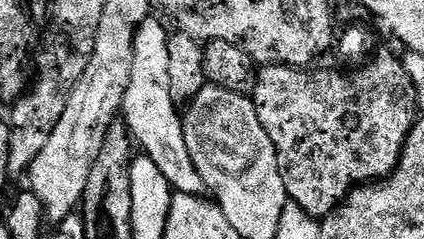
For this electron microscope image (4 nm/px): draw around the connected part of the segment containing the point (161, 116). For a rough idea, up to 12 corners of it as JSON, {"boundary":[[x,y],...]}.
{"boundary":[[170,32],[135,33],[123,122],[176,194],[204,196],[171,97]]}

